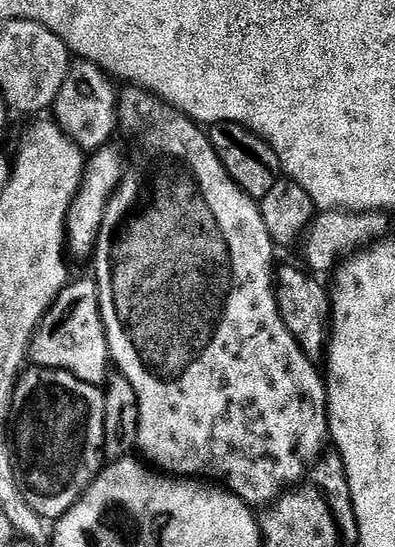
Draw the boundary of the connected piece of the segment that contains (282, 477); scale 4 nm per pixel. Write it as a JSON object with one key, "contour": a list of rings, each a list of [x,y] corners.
{"contour":[[[128,86],[118,96],[118,124],[123,131],[125,128],[130,135],[136,136],[136,153],[130,156],[131,163],[127,165],[120,185],[109,197],[104,211],[94,249],[94,279],[100,291],[100,313],[112,363],[119,375],[129,380],[137,395],[140,411],[139,455],[161,473],[176,478],[203,478],[208,482],[219,482],[227,491],[242,497],[249,506],[267,506],[295,488],[308,475],[312,465],[325,451],[324,443],[327,445],[330,440],[325,377],[321,369],[320,372],[316,369],[319,367],[314,361],[300,349],[294,334],[286,330],[286,322],[282,322],[282,314],[278,310],[272,264],[273,238],[266,230],[259,203],[247,196],[230,178],[226,166],[222,166],[214,146],[208,141],[207,131],[196,121],[176,111],[171,104],[165,104],[148,89]]]}

